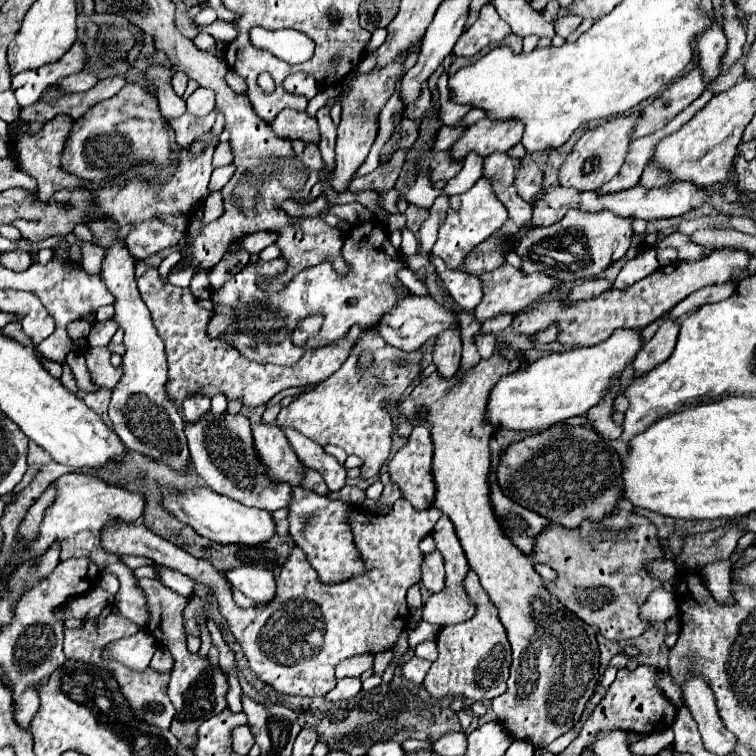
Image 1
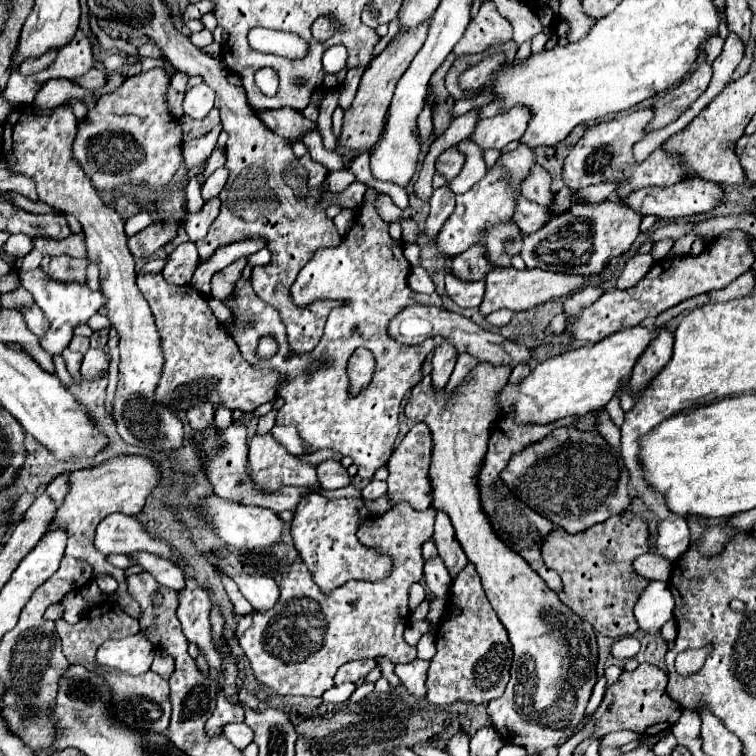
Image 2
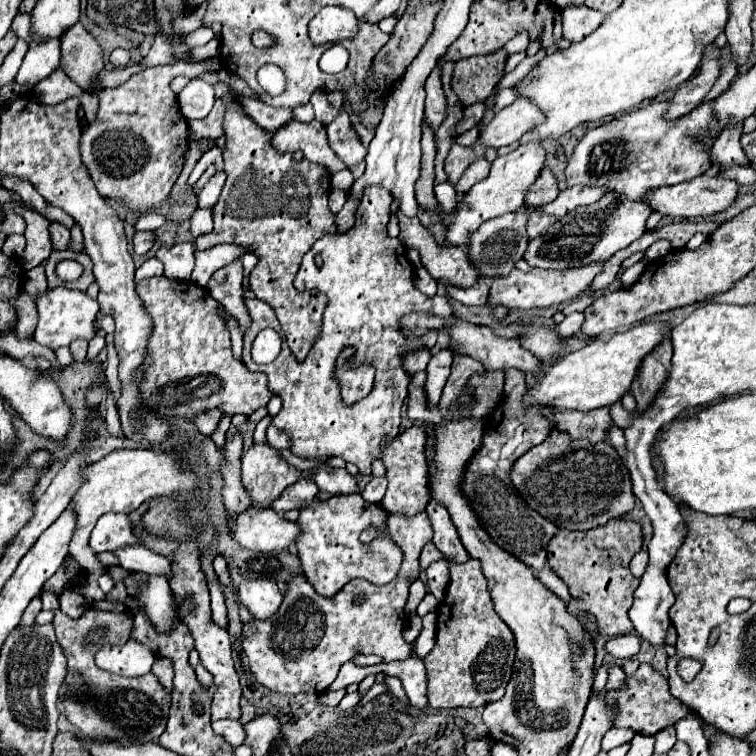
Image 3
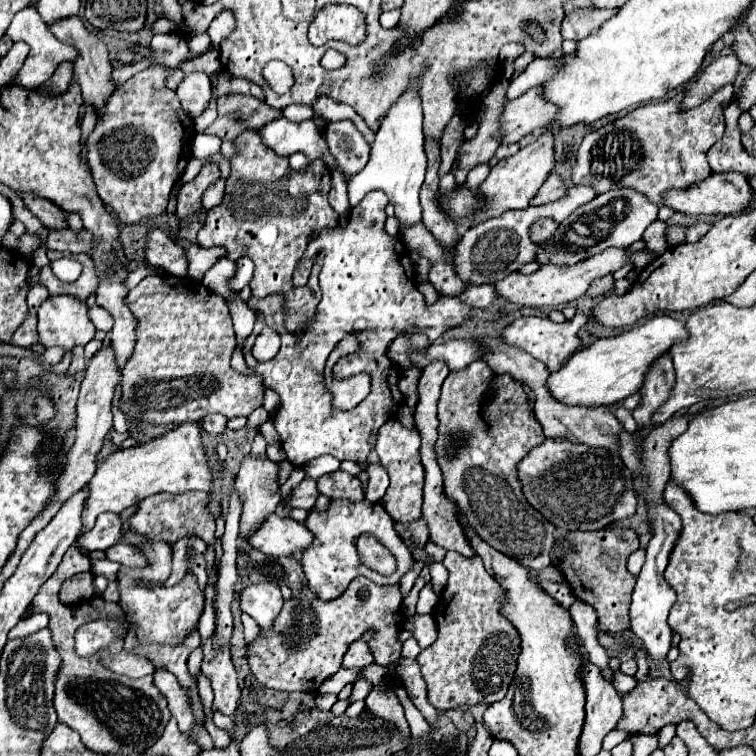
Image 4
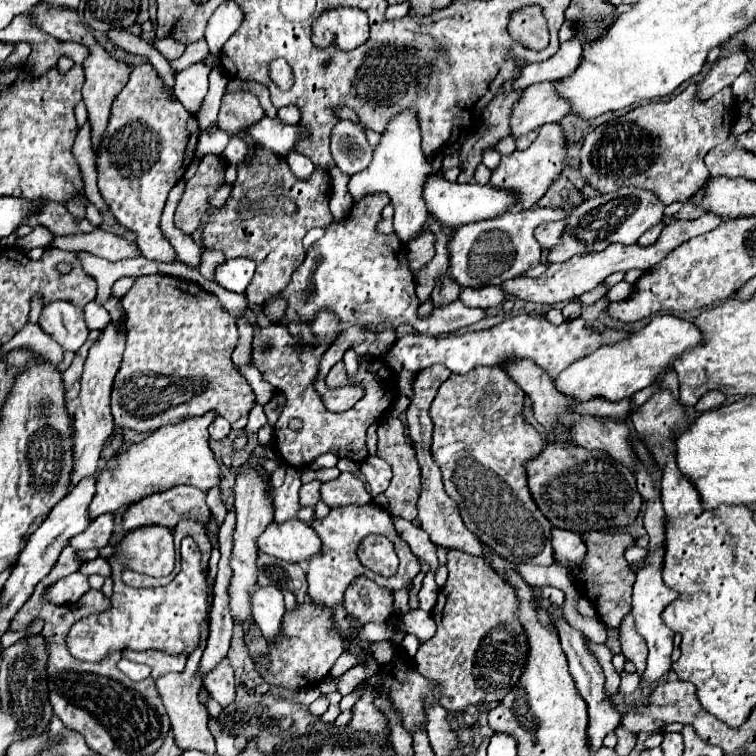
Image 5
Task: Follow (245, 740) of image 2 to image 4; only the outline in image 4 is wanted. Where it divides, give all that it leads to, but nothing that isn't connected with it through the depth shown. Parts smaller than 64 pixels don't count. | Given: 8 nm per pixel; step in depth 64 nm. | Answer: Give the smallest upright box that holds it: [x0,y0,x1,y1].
[213,710,236,739]

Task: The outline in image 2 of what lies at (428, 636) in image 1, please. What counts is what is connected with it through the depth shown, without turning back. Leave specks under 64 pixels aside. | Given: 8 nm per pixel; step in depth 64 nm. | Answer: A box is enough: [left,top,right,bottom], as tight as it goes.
[404,620,430,646]

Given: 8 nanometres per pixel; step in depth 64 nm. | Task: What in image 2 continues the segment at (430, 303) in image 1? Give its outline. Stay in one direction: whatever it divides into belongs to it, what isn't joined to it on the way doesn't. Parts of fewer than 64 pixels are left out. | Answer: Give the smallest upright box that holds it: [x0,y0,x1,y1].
[390,306,530,366]

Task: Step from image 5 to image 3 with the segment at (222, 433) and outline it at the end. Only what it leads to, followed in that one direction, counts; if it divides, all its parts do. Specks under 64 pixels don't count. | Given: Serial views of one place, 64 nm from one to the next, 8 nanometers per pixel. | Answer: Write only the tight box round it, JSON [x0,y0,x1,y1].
[194,410,222,436]

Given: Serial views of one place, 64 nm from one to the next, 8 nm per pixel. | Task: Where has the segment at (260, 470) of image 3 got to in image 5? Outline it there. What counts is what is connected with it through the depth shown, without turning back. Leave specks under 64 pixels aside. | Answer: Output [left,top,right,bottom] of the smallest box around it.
[228,472,270,628]

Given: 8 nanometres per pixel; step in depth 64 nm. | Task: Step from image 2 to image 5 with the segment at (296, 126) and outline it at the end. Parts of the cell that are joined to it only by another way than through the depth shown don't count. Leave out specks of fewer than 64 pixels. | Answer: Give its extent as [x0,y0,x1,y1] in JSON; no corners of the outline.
[218,92,264,134]

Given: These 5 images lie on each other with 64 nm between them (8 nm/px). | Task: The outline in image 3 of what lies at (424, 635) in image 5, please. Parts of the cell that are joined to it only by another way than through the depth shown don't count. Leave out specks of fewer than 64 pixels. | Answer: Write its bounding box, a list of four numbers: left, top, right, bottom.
[415,614,436,659]

